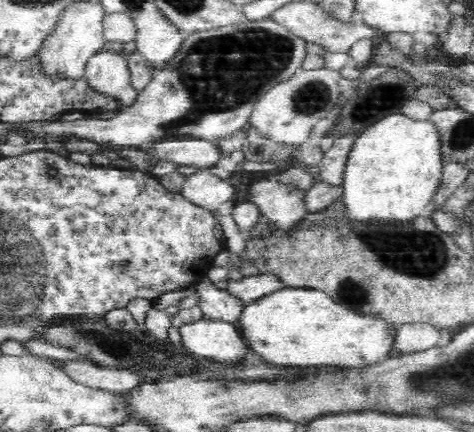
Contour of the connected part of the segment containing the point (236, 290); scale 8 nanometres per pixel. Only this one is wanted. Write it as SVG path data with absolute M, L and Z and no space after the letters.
M274 273L246 275L238 282L229 281L228 292L243 301L245 306L257 303L263 298L272 296L287 288L285 282Z

